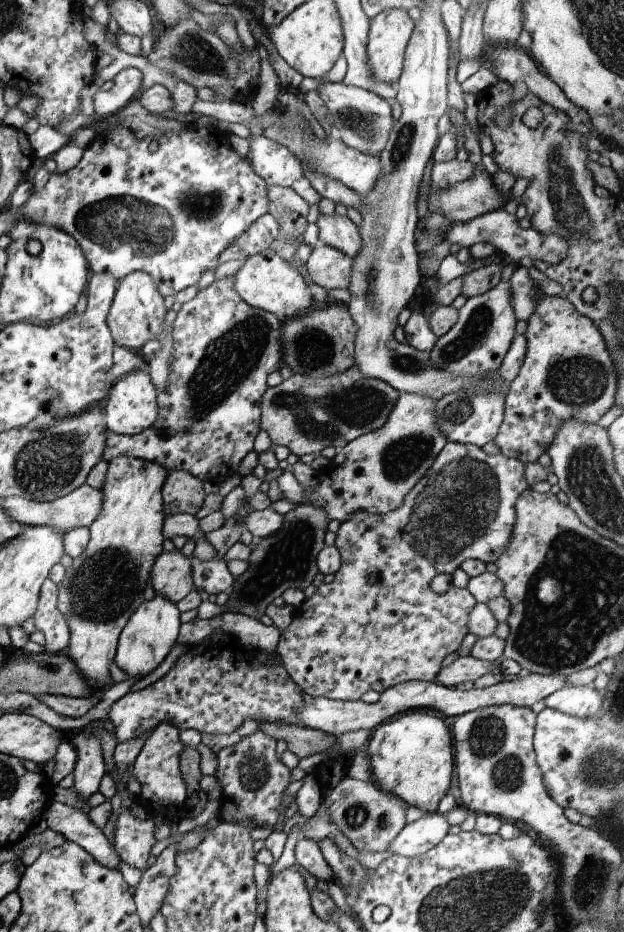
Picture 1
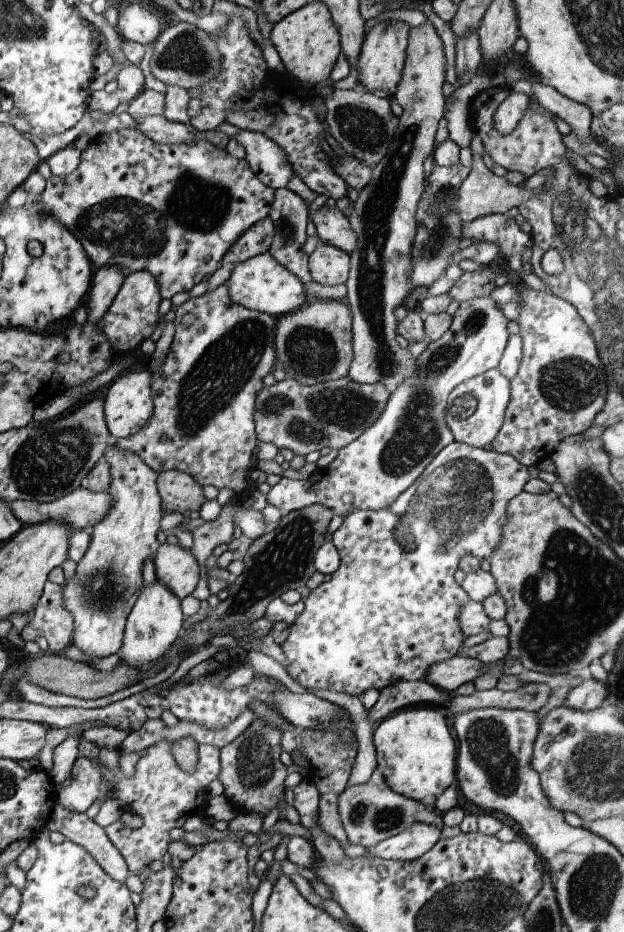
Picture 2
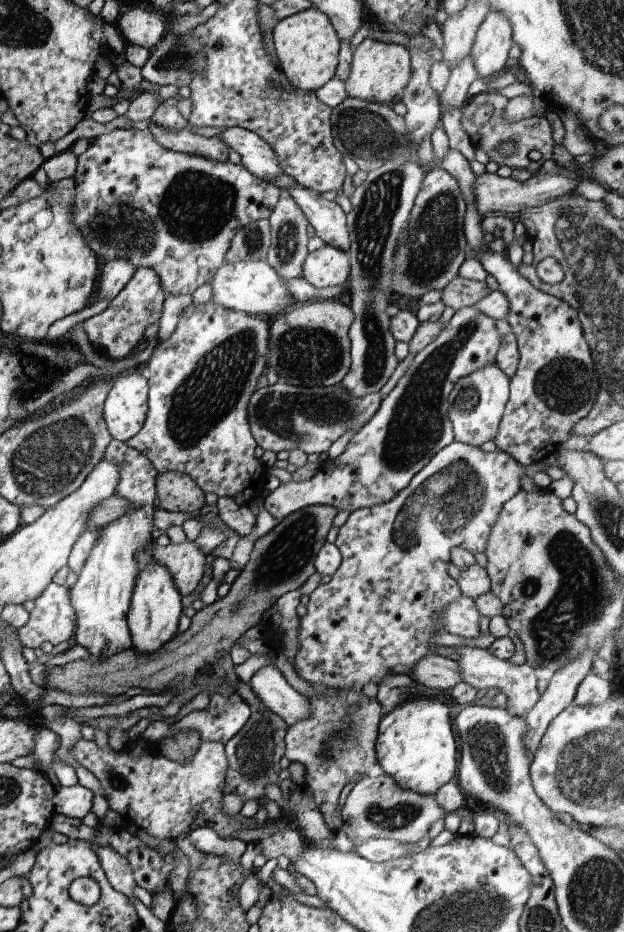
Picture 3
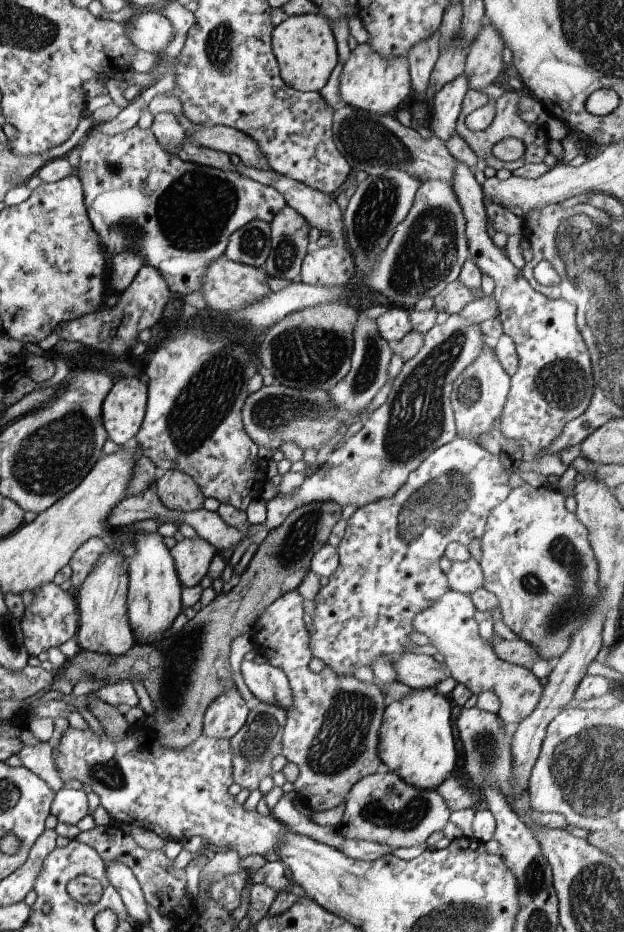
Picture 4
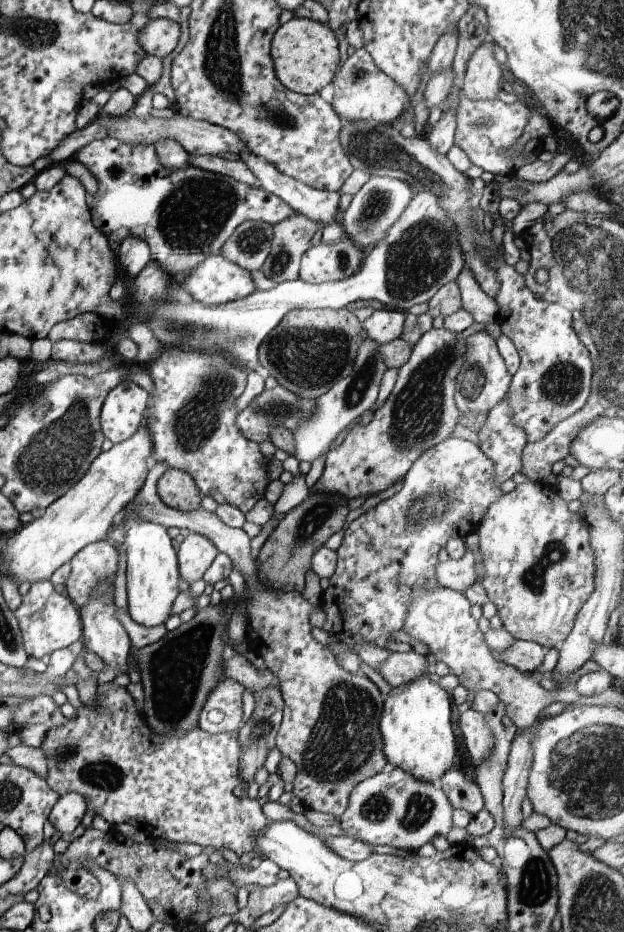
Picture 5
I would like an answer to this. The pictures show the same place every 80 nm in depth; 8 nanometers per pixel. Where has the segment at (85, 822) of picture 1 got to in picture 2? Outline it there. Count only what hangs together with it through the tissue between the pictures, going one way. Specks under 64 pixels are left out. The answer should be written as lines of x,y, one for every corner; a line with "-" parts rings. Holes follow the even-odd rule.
57,803
53,808
45,827
49,831
61,832
66,839
79,844
87,850
114,880
125,882
127,864
118,849
110,842
105,828
95,820
90,819
86,813
76,812
64,808

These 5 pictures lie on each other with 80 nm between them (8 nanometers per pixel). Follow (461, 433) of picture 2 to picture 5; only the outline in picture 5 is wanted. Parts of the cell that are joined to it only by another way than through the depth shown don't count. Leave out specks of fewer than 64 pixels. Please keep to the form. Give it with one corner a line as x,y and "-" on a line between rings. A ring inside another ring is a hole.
476,332
466,340
467,350
455,386
455,403
459,414
475,413
488,416
489,412
507,396
511,376
499,353
496,339
488,336
486,332

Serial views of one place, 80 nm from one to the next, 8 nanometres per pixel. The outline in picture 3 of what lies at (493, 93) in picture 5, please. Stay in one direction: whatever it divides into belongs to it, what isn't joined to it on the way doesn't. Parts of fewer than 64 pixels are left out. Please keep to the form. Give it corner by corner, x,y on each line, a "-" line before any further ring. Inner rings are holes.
489,10
476,32
470,52
477,78
487,81
502,73
512,46
512,26
504,14

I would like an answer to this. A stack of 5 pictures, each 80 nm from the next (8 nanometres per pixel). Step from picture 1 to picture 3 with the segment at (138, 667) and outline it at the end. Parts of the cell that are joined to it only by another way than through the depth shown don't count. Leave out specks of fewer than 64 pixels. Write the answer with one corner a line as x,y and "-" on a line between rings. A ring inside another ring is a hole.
152,559
145,569
139,570
127,615
132,647
138,652
156,652
160,650
160,646
172,640
178,632
178,622
184,608
182,596
172,580
170,570

